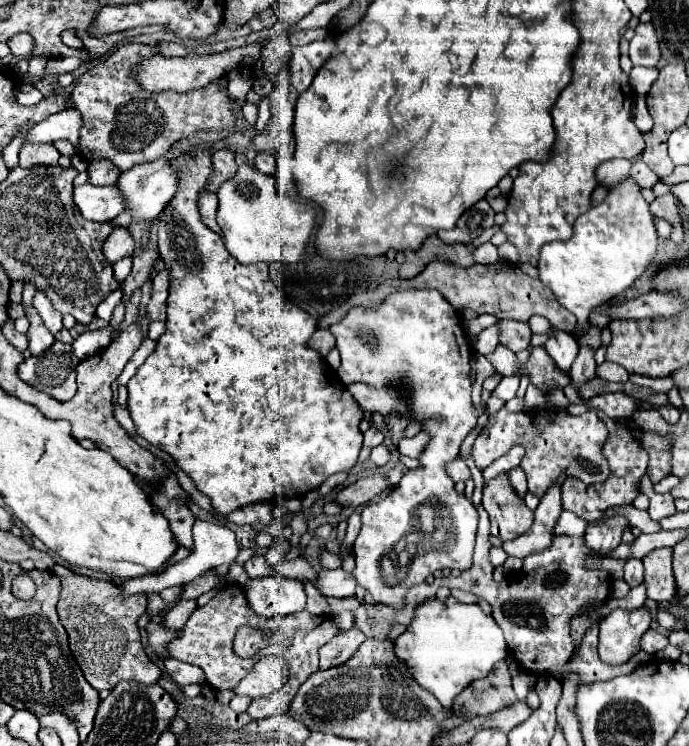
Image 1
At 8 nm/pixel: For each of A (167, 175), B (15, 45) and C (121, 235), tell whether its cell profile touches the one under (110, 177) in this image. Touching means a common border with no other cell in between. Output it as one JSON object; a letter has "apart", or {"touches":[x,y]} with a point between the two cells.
{"A":{"touches":[118,177]},"B":"apart","C":"apart"}

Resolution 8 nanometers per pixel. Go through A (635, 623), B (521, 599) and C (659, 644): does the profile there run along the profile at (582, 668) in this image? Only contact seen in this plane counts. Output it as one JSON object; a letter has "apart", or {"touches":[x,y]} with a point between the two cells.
{"A":{"touches":[607,662]},"B":{"touches":[561,668]},"C":{"touches":[647,651]}}

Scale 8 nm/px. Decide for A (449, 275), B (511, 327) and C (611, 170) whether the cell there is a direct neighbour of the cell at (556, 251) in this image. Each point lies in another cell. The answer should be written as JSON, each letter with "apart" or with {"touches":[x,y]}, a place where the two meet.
{"A":{"touches":[557,299]},"B":"apart","C":{"touches":[619,181]}}

